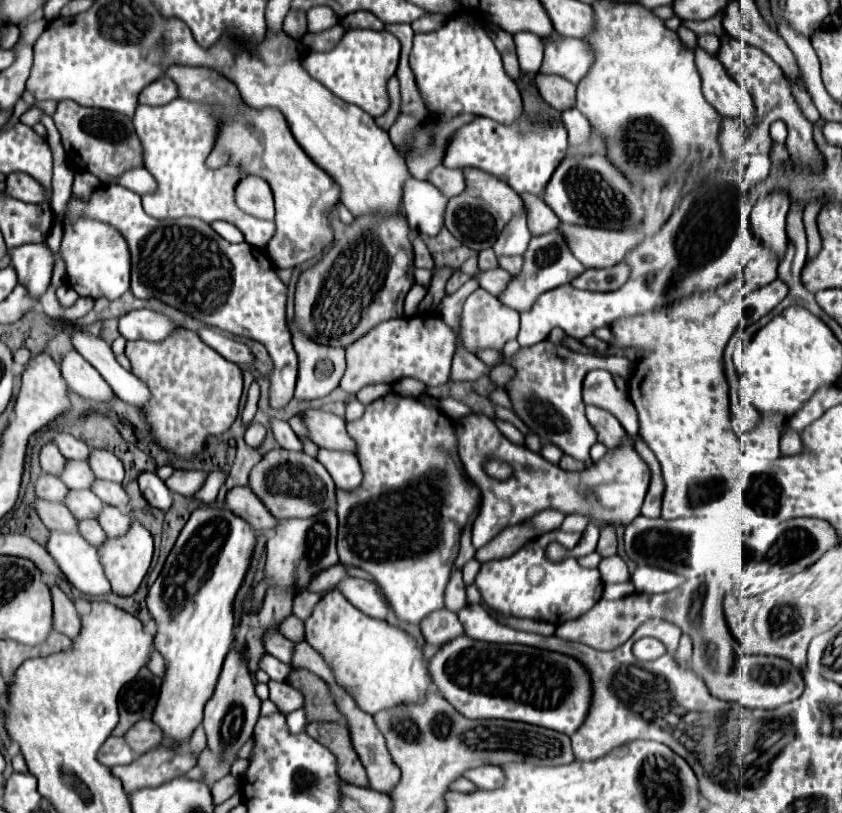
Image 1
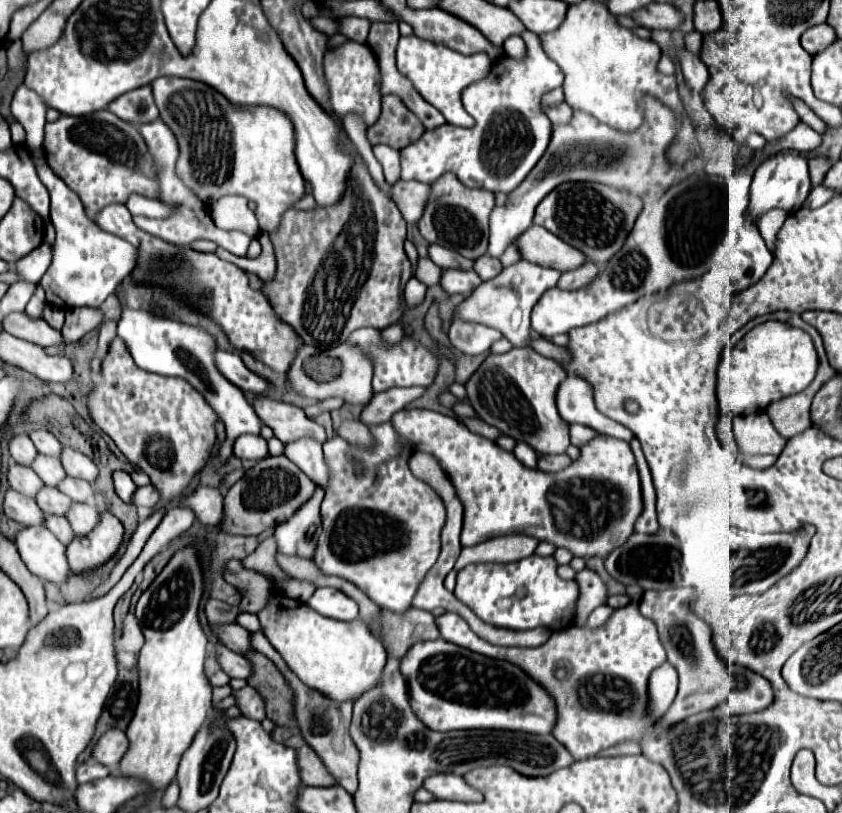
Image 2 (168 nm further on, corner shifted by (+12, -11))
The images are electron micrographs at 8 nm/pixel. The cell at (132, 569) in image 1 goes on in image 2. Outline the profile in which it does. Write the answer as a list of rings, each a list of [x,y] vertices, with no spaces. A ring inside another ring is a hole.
[[[109,511],[101,513],[99,525],[85,537],[75,537],[67,547],[69,567],[75,575],[91,573],[103,567],[123,543],[123,525]]]

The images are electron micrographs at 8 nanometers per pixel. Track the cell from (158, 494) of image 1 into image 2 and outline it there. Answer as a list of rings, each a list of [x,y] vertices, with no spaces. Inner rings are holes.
[[[115,471],[115,473],[113,473],[113,483],[115,483],[117,495],[119,495],[125,503],[131,503],[133,495],[135,495],[135,491],[137,491],[137,485],[135,485],[133,479],[129,477],[129,473]]]

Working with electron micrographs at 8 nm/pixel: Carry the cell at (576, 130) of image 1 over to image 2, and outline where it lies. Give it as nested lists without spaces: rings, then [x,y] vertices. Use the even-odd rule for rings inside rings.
[[[561,103],[559,107],[555,107],[555,109],[549,109],[549,111],[547,111],[547,117],[551,119],[551,123],[553,123],[553,125],[569,123],[569,121],[571,121],[571,115],[573,115],[573,111],[571,111],[571,107],[569,107],[567,103]]]

